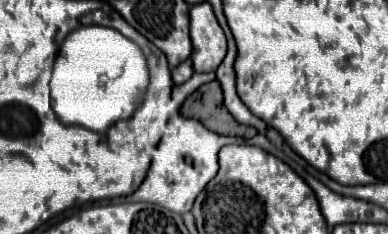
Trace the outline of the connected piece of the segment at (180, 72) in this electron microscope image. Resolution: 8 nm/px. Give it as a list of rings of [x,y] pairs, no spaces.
[[[191,60],[179,64],[177,68],[171,70],[171,78],[173,78],[173,84],[183,84],[187,82],[189,78],[193,76],[193,68],[191,68]]]

